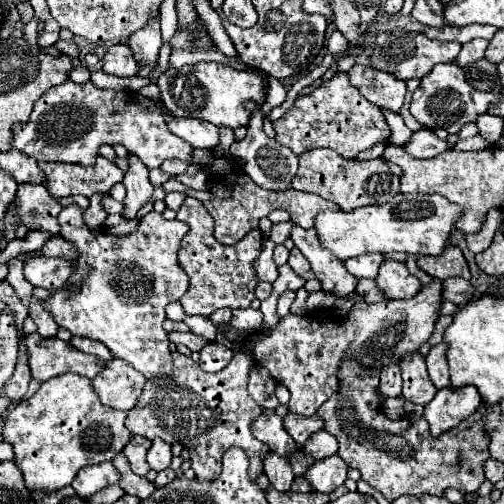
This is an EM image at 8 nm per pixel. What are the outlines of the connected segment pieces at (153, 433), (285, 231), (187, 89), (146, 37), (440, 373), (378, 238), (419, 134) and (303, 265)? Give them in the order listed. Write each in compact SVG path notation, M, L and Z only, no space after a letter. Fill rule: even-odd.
M246 347L236 349L228 367L218 373L206 373L192 357L174 351L172 375L156 375L156 379L146 379L136 407L128 411L126 427L132 435L144 435L150 441L160 437L166 443L180 443L190 453L192 469L200 481L218 479L222 455L232 445L242 447L250 459L248 477L256 481L258 475L264 473L264 459L270 449L252 435L254 419L264 413L264 409L256 405L248 393L248 373L252 367L254 359Z
M288 221L288 223L278 223L278 225L274 225L272 227L272 233L270 233L270 239L276 243L276 245L280 245L280 243L284 243L288 237L290 237L290 227L292 227L294 223L292 221Z
M196 63L196 65L184 65L180 69L170 67L160 75L156 81L162 93L162 103L178 117L196 117L210 121L214 125L226 125L226 127L240 127L248 125L250 113L242 107L244 101L252 99L258 105L264 103L262 93L262 77L252 71L238 71L222 63Z
M152 19L144 29L136 31L130 41L128 41L130 49L136 55L136 61L140 63L140 67L152 65L158 59L158 51L162 47L162 37L160 37L160 21Z
M440 343L436 347L430 349L428 357L426 357L426 363L428 363L428 373L430 373L430 379L432 383L442 389L442 387L448 387L448 361L446 361L446 349L448 345L446 343Z
M398 193L384 205L358 207L354 211L324 211L316 215L314 229L318 231L320 245L332 251L340 261L370 251L378 253L412 253L412 255L440 255L448 243L456 219L460 217L460 207L444 199L442 195L422 195L422 193ZM436 213L440 213L440 223L436 223Z
M420 129L416 131L408 143L402 145L402 149L412 155L412 157L418 157L418 159L430 159L434 155L440 155L442 151L450 149L450 145L442 139L438 139L434 135L434 131L430 129Z
M294 247L292 251L290 251L290 259L288 259L288 265L292 267L292 271L296 273L296 275L300 275L302 279L314 279L314 273L312 273L312 269L310 269L310 263L308 263L308 259Z

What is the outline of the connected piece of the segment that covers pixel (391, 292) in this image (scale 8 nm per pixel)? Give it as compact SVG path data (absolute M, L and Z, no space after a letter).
M386 259L380 265L380 273L376 277L376 285L384 291L388 299L410 299L420 291L420 281L410 275L404 263L394 259Z

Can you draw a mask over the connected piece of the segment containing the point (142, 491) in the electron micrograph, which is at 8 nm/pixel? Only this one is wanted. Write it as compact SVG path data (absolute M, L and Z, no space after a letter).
M120 451L112 463L118 467L120 487L122 487L126 493L132 493L132 495L136 495L136 497L140 497L140 499L146 499L148 495L152 495L152 491L156 491L156 485L154 485L154 483L150 483L146 477L136 475L136 473L130 469L130 463L128 463L124 451Z

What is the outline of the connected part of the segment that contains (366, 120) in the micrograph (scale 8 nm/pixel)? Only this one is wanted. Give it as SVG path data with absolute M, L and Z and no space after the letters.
M336 73L312 93L298 97L294 105L272 125L276 131L276 141L290 147L296 155L316 147L326 147L346 159L354 159L358 153L366 151L378 141L388 139L390 135L382 111L374 103L368 103L360 91L350 85L346 73Z

